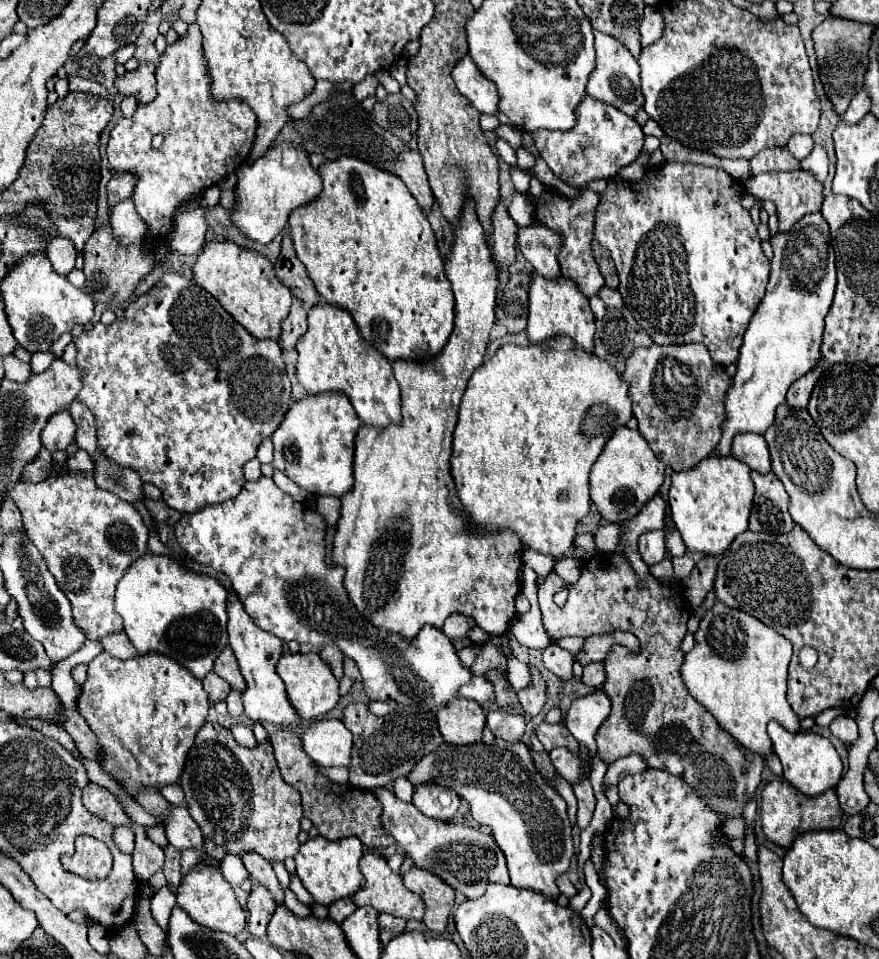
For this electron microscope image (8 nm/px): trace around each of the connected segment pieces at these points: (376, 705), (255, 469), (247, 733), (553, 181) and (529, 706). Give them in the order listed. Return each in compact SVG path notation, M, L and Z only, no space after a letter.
M387 698L387 700L373 700L373 702L369 704L371 712L377 714L377 716L385 716L385 714L389 714L395 706L397 706L397 702L391 700L391 698Z
M253 458L249 460L249 464L243 466L243 474L245 474L245 480L259 480L261 478L261 470L259 470L259 460Z
M233 724L231 734L245 748L255 748L255 744L257 744L255 736L253 736L253 730L249 726L245 726L245 724Z
M542 158L536 160L531 171L543 185L553 188L568 198L575 198L575 196L579 196L580 194L578 189L565 184L557 178Z
M529 666L529 674L531 674L531 682L527 688L519 690L517 696L519 696L519 702L523 706L523 710L531 716L537 716L543 706L545 706L545 700L547 700L547 686L545 686L545 680L541 678L541 672L537 668L531 668Z

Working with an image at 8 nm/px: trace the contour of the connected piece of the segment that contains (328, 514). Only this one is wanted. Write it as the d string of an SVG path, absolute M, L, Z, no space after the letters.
M319 496L317 498L317 512L321 512L329 526L335 526L341 514L341 500L337 496Z

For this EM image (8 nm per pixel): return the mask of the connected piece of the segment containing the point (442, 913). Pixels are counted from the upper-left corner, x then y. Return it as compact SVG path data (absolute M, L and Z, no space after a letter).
M411 868L409 872L405 872L403 884L423 898L427 906L423 922L427 924L427 928L433 932L443 932L453 908L455 890L439 876L433 876L431 872L421 868Z

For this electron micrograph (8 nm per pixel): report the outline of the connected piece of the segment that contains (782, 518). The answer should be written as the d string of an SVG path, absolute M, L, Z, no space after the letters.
M753 470L751 478L755 484L755 496L749 516L749 530L773 534L789 532L795 522L787 512L789 496L785 492L785 486L773 472L759 474Z

